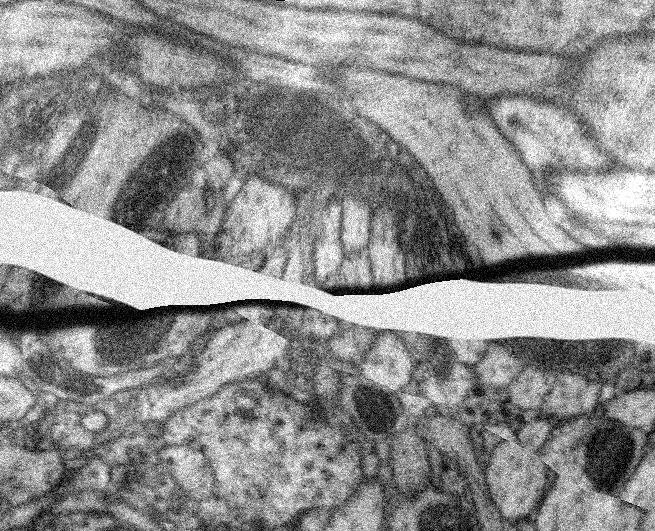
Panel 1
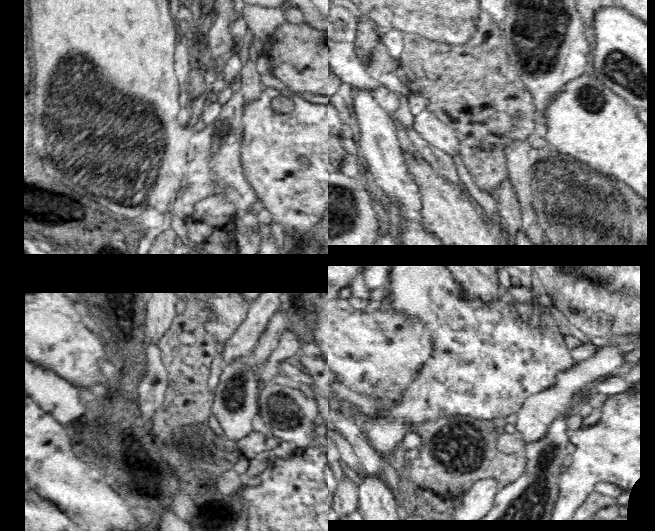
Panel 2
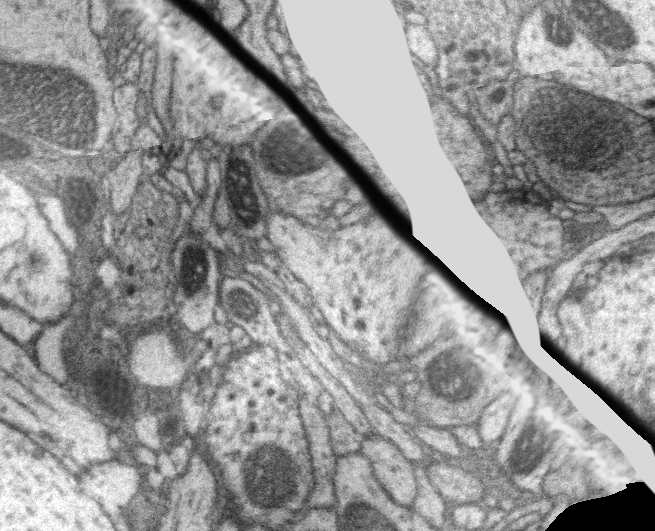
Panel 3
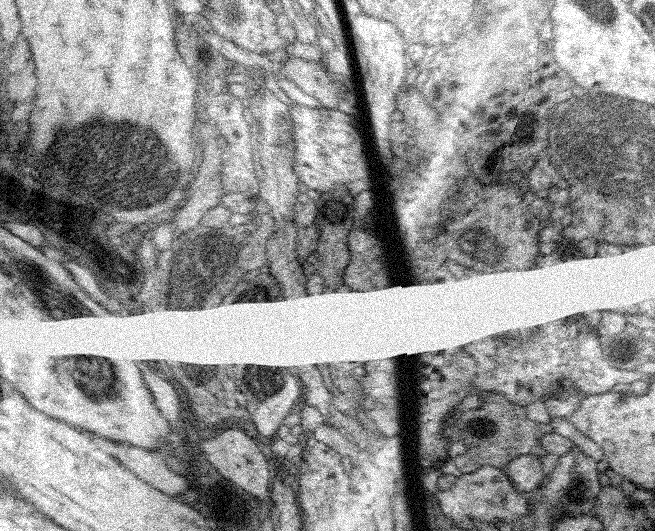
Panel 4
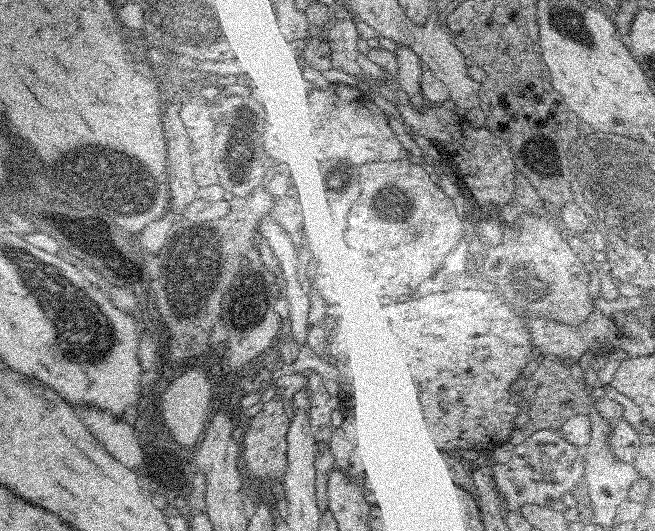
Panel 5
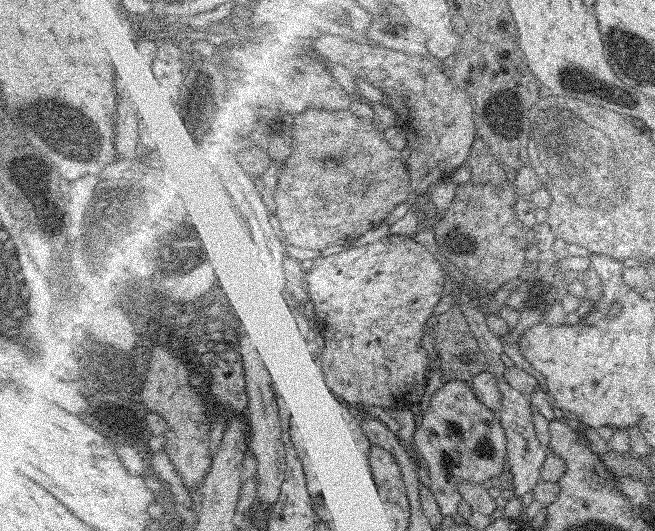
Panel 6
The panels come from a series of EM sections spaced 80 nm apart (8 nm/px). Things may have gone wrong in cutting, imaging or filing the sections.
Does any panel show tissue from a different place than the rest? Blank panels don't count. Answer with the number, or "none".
1

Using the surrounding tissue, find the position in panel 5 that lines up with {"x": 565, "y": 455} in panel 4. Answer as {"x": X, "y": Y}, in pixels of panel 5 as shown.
{"x": 608, "y": 416}

